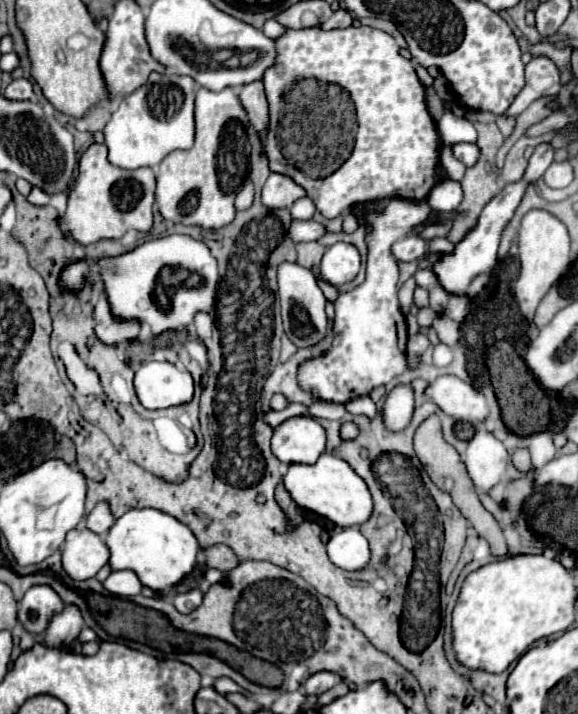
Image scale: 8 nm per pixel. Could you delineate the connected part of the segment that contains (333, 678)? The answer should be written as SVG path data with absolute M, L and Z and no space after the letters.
M320 671L320 673L314 673L312 677L306 679L304 683L304 689L308 695L320 695L324 691L328 691L330 687L338 685L340 683L340 677L336 673L330 673L330 671Z

